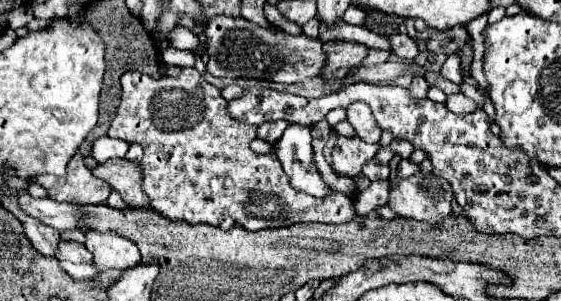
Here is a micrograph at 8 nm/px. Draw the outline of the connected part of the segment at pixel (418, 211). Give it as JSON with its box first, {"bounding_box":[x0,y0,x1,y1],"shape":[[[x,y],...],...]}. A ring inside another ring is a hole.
{"bounding_box":[389,172,453,224],"shape":[[[395,172],[395,186],[389,190],[389,206],[397,216],[439,224],[451,214],[453,190],[449,182],[435,174],[413,174],[401,178]]]}

